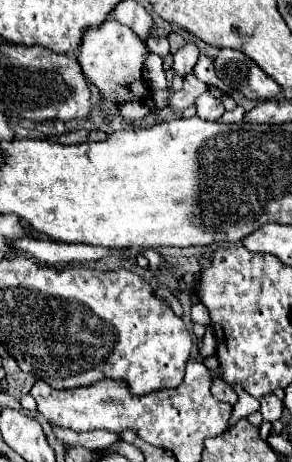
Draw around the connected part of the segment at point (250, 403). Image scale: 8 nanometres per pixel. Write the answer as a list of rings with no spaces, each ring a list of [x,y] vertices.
[[[236,385],[234,389],[236,389],[236,393],[238,393],[238,403],[234,405],[232,417],[230,417],[230,421],[228,421],[228,429],[232,429],[242,417],[248,417],[248,415],[252,415],[252,413],[256,413],[256,411],[260,409],[258,399],[254,399],[254,397],[248,395],[246,391],[242,391],[240,385]]]

